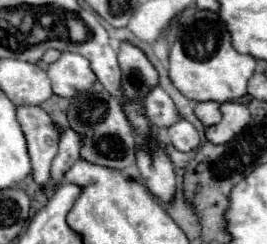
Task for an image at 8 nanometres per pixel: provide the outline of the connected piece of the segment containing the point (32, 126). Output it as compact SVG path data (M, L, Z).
M18 107L18 121L28 141L32 177L44 189L56 189L50 181L50 165L58 153L58 131L40 107Z

